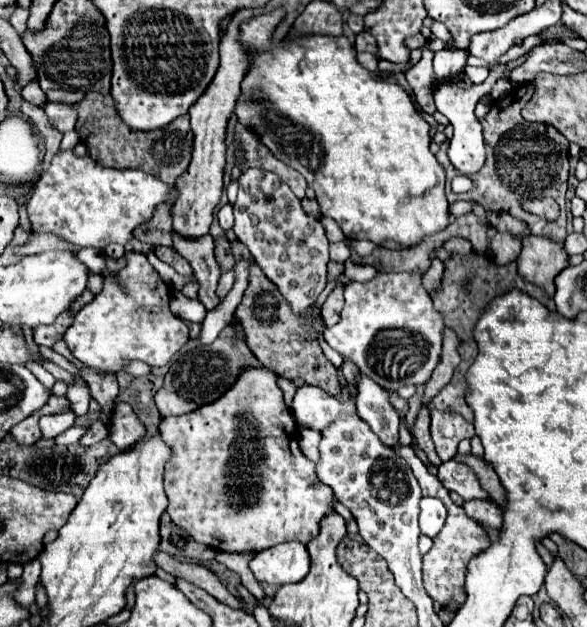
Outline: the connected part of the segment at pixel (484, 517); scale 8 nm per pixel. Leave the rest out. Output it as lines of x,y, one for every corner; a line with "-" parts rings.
467,501
463,505
465,513
479,521
481,525
487,525
487,527
495,527
495,529
501,529
501,523
503,523
503,517
501,517
501,509
495,505
495,503
481,503
481,501

